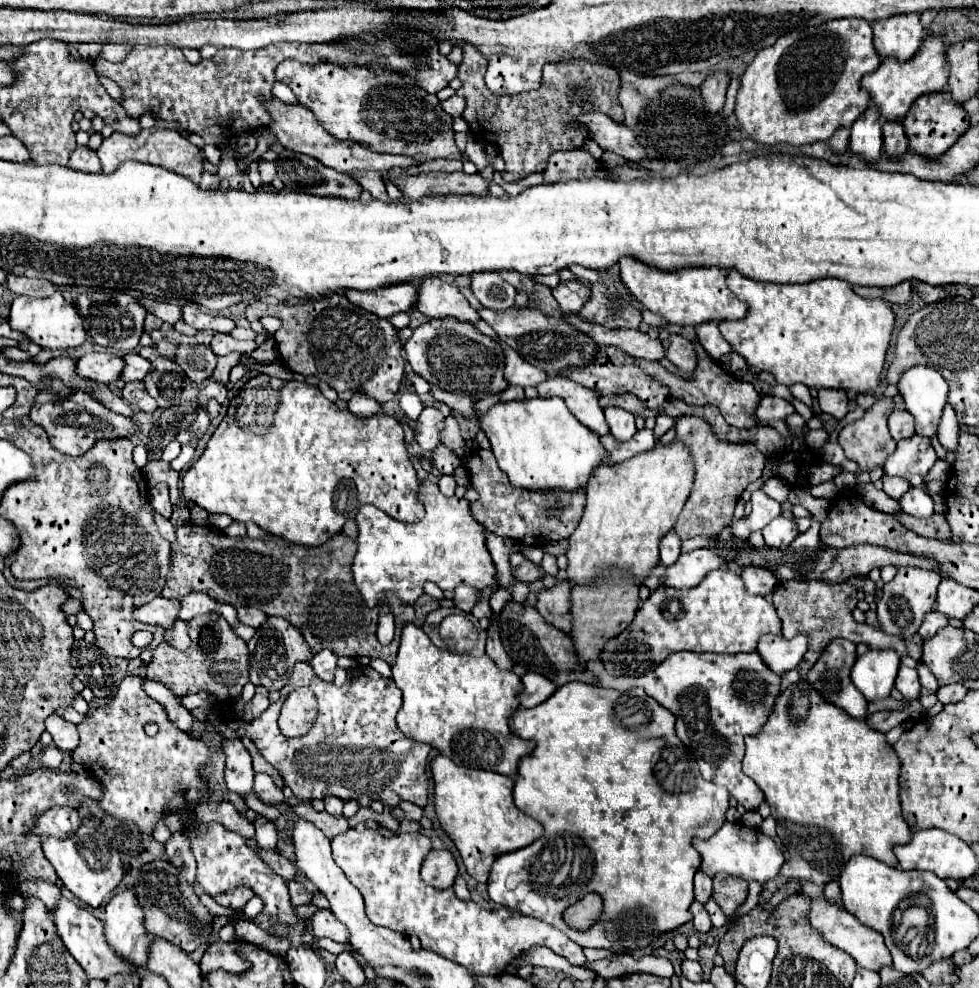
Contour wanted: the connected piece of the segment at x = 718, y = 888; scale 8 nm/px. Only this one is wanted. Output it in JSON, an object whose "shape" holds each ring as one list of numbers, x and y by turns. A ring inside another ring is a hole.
{"shape":[[729,876,713,878,713,898,717,902,745,902,747,886,743,880,735,880]]}

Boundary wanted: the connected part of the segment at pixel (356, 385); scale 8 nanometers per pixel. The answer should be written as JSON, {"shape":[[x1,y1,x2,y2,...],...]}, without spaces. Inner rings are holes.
{"shape":[[333,294,331,298,323,300,307,300,307,302,275,304,275,306,253,302,247,308,247,318,257,320,261,316,275,316,283,322,281,330,275,334,277,350,281,354,283,364,293,372,299,372,303,376,315,376,321,382,327,382,331,388,337,390,341,400,349,400,353,392,365,392,369,398,375,398,379,404,383,404,387,400,393,400,395,394,399,392,405,376,405,360,401,356,401,342,397,338,397,330,391,326,389,320,379,318,351,304,345,294]]}

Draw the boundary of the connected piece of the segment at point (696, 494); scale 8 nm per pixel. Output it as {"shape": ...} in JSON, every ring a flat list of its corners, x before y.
{"shape":[[695,416,677,418,675,432,675,440,683,442,689,448,695,466,691,496,675,522,675,532,681,540,689,540,693,536,715,536,715,532,721,532,721,528,727,528,731,524,733,508,741,498,741,492,751,482,761,478,765,456,749,444,727,444,723,440,717,440,709,424]]}

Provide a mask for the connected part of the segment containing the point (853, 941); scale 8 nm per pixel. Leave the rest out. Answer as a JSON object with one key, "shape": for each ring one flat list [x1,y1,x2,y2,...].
{"shape":[[809,896,809,900,811,900,809,924,815,932,819,932,823,936,825,942,845,950,857,962,859,968,867,968,867,970,877,972,881,966,891,964,891,954,889,954,887,946,883,944,883,936,877,934,873,928,861,924,859,918,843,906,843,902,829,902,825,896]]}

